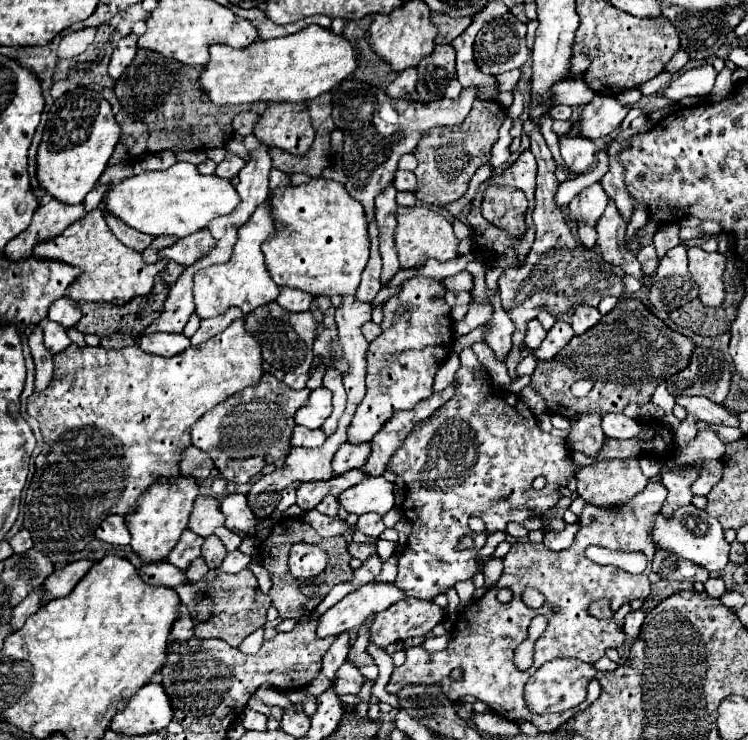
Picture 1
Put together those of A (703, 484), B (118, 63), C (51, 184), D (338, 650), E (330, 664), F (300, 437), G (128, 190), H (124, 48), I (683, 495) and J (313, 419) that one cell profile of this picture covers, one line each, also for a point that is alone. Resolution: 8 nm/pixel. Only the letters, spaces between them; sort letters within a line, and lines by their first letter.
A
B H
C
D E
F
G
I
J

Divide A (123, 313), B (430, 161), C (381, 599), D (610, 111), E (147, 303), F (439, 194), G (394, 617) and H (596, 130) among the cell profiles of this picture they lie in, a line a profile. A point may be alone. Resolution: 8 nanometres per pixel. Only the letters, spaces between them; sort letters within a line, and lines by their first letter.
A E
B F
C
D H
G

